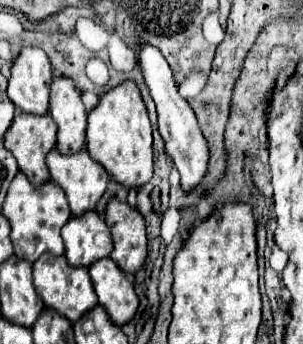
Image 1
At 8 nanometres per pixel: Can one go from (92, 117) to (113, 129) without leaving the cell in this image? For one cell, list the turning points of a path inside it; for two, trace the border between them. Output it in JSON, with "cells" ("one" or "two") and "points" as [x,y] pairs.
{"cells":"one","points":[[101,117]]}

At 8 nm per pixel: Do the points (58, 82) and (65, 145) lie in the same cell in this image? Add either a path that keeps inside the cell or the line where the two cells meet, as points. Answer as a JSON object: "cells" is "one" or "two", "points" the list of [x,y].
{"cells":"one","points":[[65,127]]}

